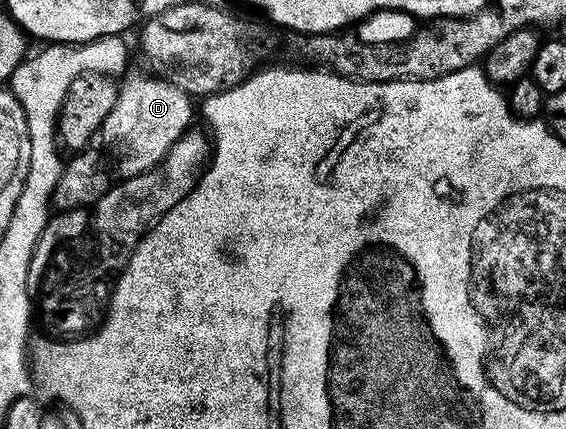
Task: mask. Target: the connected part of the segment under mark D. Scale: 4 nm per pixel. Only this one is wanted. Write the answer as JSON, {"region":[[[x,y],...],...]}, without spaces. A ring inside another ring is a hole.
{"region":[[[156,74],[133,75],[117,88],[117,100],[107,113],[99,135],[111,146],[121,146],[125,152],[117,163],[118,176],[128,177],[150,171],[162,163],[165,154],[179,141],[183,132],[190,130],[194,100],[183,89]]]}

